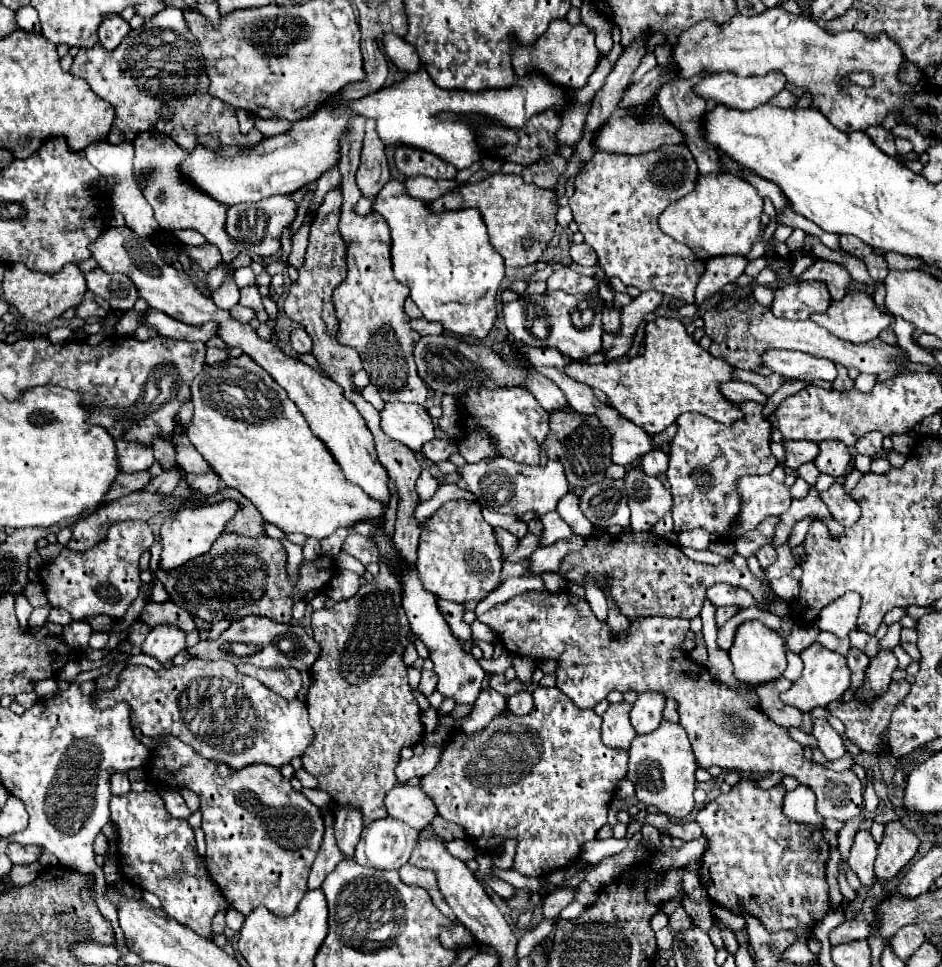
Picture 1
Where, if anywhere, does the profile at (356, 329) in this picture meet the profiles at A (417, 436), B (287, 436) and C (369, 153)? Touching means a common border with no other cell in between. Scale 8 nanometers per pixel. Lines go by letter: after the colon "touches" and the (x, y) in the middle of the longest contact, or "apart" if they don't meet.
A: touches (403, 403)
B: apart
C: touches (359, 160)

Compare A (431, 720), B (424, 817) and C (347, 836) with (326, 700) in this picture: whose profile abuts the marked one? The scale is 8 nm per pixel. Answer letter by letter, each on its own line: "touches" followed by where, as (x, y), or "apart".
A: touches (421, 722)
B: touches (385, 796)
C: touches (356, 806)

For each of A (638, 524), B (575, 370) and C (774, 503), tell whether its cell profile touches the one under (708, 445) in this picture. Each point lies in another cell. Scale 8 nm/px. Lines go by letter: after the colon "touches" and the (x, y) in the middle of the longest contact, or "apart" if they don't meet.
A: touches (671, 499)
B: touches (713, 418)
C: touches (739, 496)

